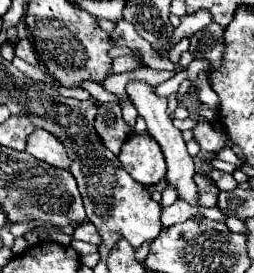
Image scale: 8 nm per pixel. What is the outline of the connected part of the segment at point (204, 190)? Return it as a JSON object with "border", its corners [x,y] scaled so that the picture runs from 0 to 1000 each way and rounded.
{"border":[[[764,637],[764,667],[780,674],[780,747],[803,762],[835,762],[858,740],[858,689],[827,652],[803,652],[787,637]]]}

